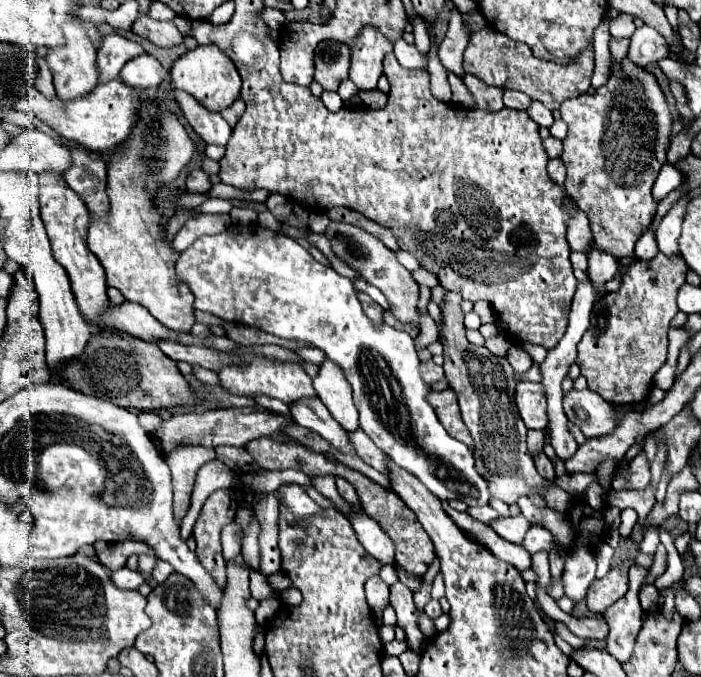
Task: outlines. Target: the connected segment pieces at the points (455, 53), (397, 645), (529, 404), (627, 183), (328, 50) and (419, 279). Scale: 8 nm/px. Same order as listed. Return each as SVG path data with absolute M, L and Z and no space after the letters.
M449 2L451 10L451 19L448 24L448 30L444 40L440 44L438 56L443 66L462 78L463 54L466 45L469 43L470 35L468 35L463 27L461 14L456 6Z
M394 639L393 641L384 644L384 649L386 655L389 656L399 656L402 652L409 649L409 646L407 644L406 640L398 641Z
M517 382L515 404L529 430L545 430L547 426L547 402L543 386L535 382Z
M625 56L621 62L611 60L607 84L597 88L595 96L583 94L579 98L569 98L567 102L563 102L559 112L569 126L561 154L561 160L567 168L563 186L567 194L577 202L577 206L587 214L595 248L607 250L619 260L629 258L633 256L635 242L643 236L655 216L657 200L653 198L651 188L661 166L665 164L665 156L671 146L673 116L665 92L651 72Z
M335 40L321 42L315 50L313 80L319 82L323 90L337 92L341 80L345 80L349 74L349 60L351 60L351 52L347 44Z
M420 268L419 270L413 271L413 278L419 284L419 286L427 286L429 288L433 288L439 285L439 281L435 274Z

